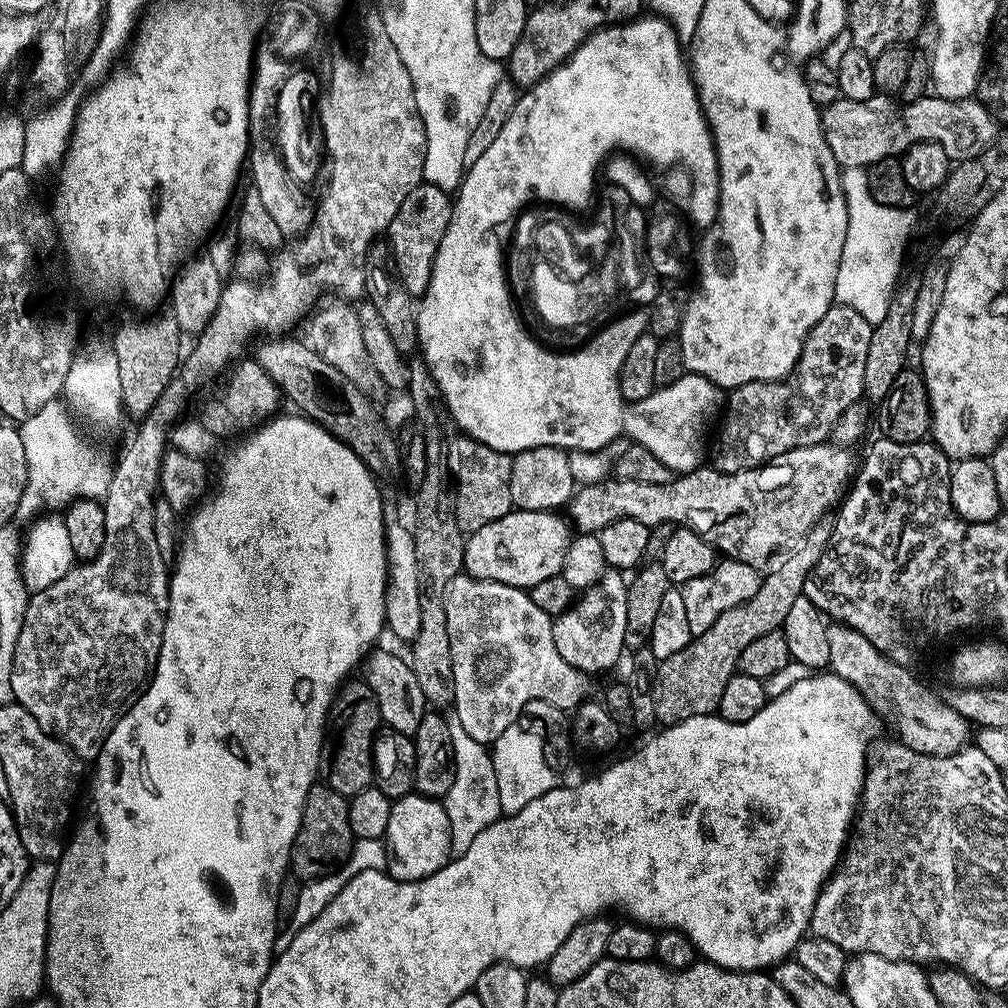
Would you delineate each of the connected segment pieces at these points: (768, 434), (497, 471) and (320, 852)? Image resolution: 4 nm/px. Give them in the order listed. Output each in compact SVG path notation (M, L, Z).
M833 303L810 330L792 373L782 380L746 382L731 389L727 393L726 407L722 412L724 425L720 428L720 441L716 444L715 468L719 472L741 472L761 468L790 450L825 443L831 437L842 414L846 414L846 410L850 410L850 406L857 404L864 396L866 350L870 350L873 327L873 324L866 322L866 318L862 318L862 314L858 314L858 310L850 310L850 306L845 304Z
M463 434L453 435L450 442L452 479L454 481L454 499L456 502L456 521L466 534L476 532L490 522L498 522L514 505L510 498L510 466L512 456L499 452L474 438Z
M317 782L306 794L298 834L292 843L290 872L301 882L316 880L328 872L334 872L348 861L352 852L354 837L350 830L348 813L349 797L338 794L329 784Z

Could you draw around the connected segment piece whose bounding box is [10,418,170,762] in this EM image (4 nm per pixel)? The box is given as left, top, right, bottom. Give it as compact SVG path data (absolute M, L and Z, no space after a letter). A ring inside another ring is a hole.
M152 418L139 421L136 437L128 444L128 449L120 456L120 461L115 462L111 469L112 481L109 482L108 493L102 499L104 513L106 514L106 540L102 542L102 550L93 560L85 560L73 566L64 578L47 586L41 592L31 593L28 597L28 605L22 618L22 630L18 630L18 642L14 646L14 658L10 670L10 686L12 698L15 703L23 708L42 726L42 730L48 735L61 740L67 748L80 757L81 761L95 761L96 755L102 750L106 738L112 733L112 727L118 723L120 717L131 708L134 701L140 699L143 691L152 681L152 675L156 672L156 663L160 657L162 646L162 630L164 619L168 613L168 578L170 575L169 565L162 558L158 550L158 542L154 542L154 522L152 521L152 506L158 496L160 483L160 459L166 451L166 432L163 432Z

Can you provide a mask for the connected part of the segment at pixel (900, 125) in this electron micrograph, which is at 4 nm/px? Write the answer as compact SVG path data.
M874 94L862 102L841 98L832 104L823 105L820 126L824 131L826 146L830 146L830 154L834 154L841 169L868 168L882 158L899 157L907 148L918 142L938 142L938 146L946 150L949 161L952 162L978 158L978 154L982 154L992 145L1002 131L1001 125L990 114L990 110L986 110L986 106L982 106L979 100L946 100L935 94L924 95L909 104L901 104L883 94Z

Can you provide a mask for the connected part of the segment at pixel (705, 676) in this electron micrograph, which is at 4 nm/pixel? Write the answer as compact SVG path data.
M828 518L816 523L802 538L791 558L779 570L769 572L761 579L758 594L754 594L750 602L742 602L742 606L726 610L726 614L722 614L722 618L718 618L706 634L692 639L686 650L678 650L678 654L670 654L670 658L655 665L650 691L656 719L661 725L677 724L686 718L711 716L719 709L722 690L726 690L726 682L730 682L730 678L737 673L738 654L742 654L754 638L783 629L790 605L803 593L806 578L826 550L832 525L833 521Z

